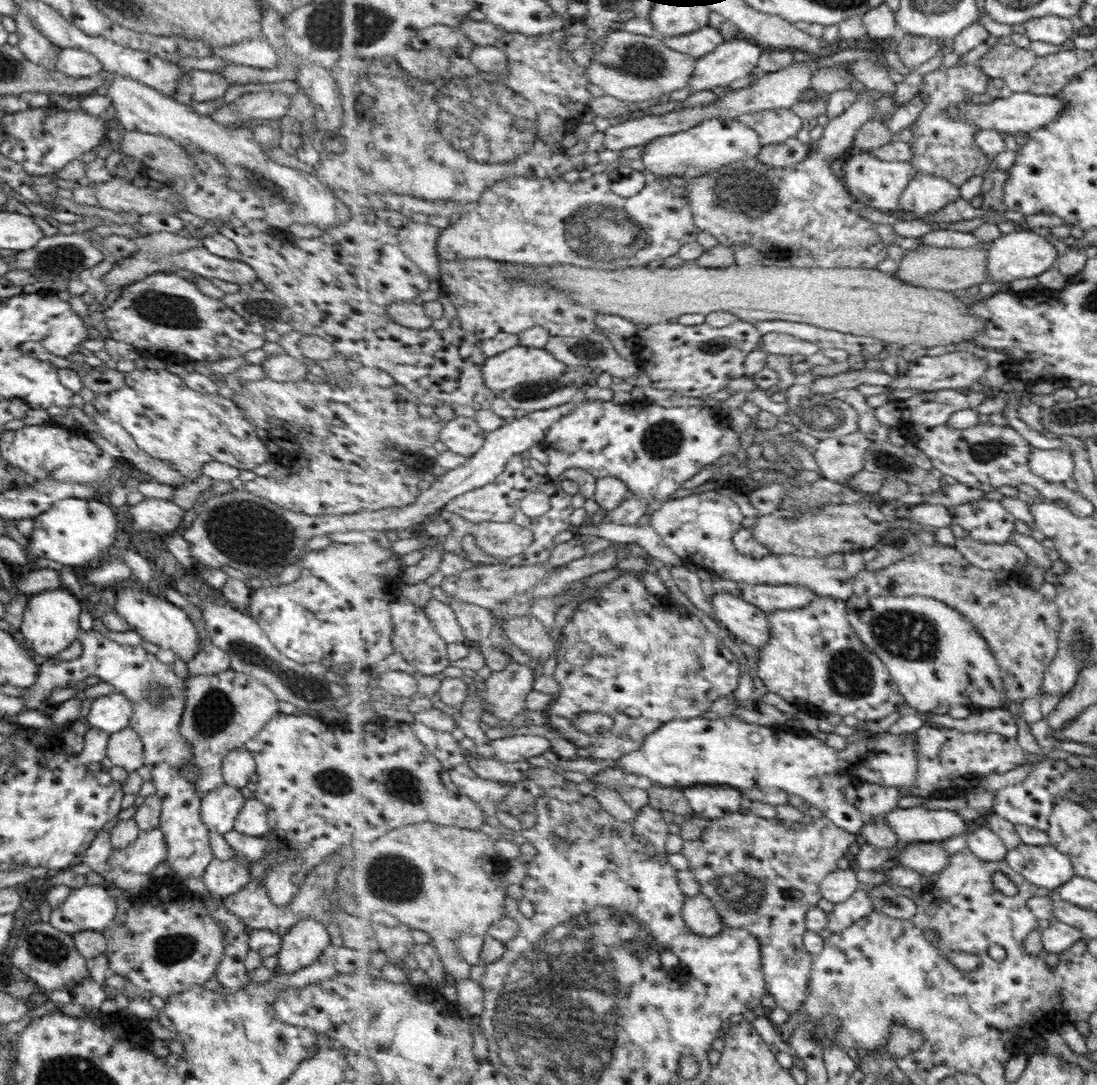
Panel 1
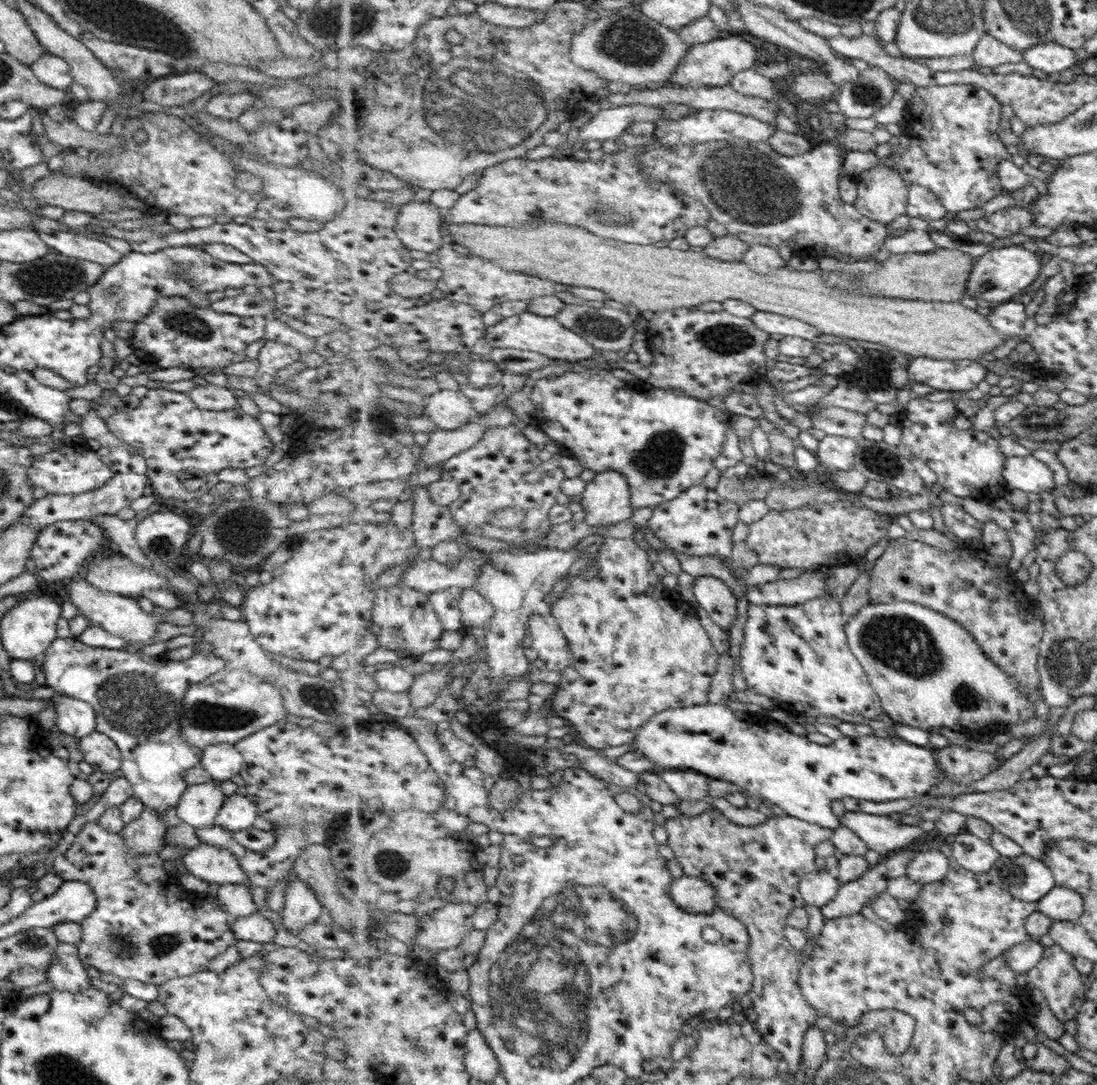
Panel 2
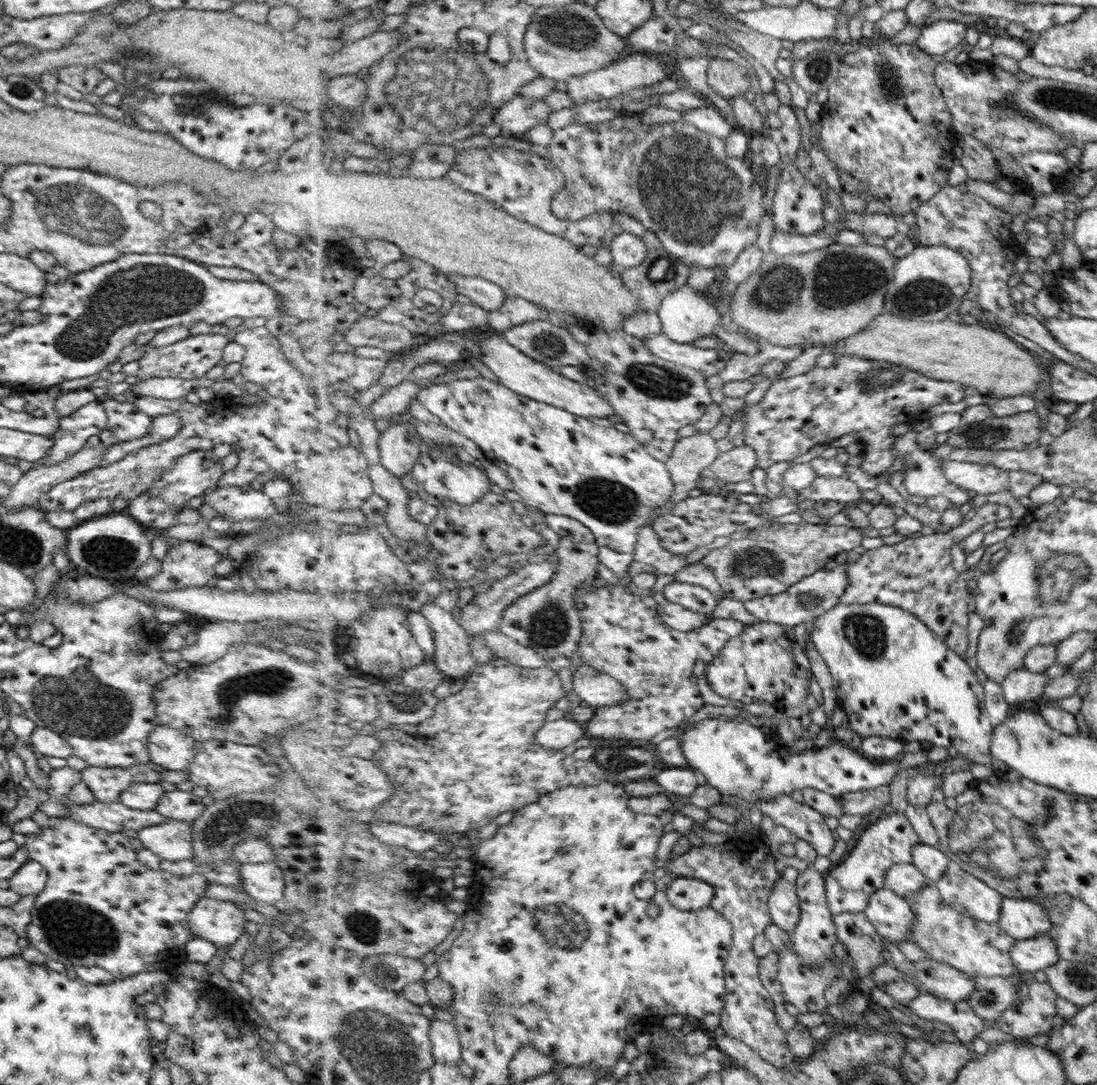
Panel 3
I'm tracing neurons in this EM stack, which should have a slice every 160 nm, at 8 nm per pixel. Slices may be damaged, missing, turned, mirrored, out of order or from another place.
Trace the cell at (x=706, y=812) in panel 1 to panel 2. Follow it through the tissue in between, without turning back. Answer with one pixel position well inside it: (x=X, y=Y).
(x=689, y=786)

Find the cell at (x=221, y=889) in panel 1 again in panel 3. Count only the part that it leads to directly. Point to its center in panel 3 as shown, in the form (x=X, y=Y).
(x=170, y=842)

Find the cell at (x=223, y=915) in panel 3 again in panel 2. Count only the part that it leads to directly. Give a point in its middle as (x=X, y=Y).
(x=254, y=927)

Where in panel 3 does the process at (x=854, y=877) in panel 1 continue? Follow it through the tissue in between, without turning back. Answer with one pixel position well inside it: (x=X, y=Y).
(x=785, y=904)

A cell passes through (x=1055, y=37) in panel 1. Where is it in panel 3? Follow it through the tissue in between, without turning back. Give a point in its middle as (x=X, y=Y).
(x=939, y=38)

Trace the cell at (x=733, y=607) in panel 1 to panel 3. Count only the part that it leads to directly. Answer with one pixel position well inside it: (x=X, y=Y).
(x=700, y=599)

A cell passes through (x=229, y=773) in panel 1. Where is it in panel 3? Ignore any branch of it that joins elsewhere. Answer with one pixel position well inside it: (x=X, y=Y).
(x=171, y=748)

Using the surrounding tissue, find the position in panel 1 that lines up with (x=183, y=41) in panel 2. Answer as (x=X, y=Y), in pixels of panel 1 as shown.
(x=197, y=38)

